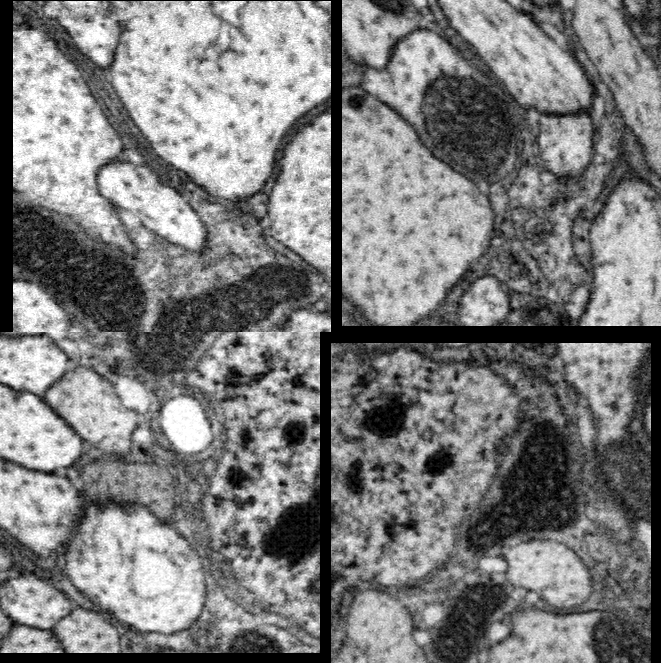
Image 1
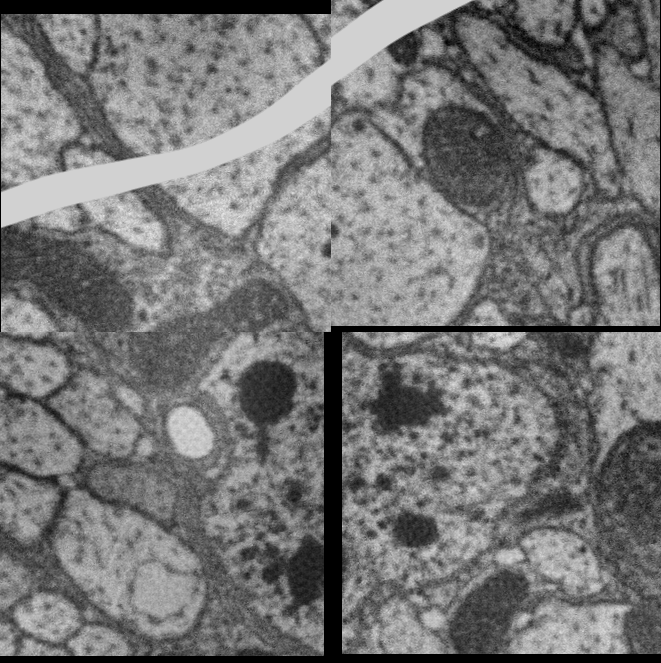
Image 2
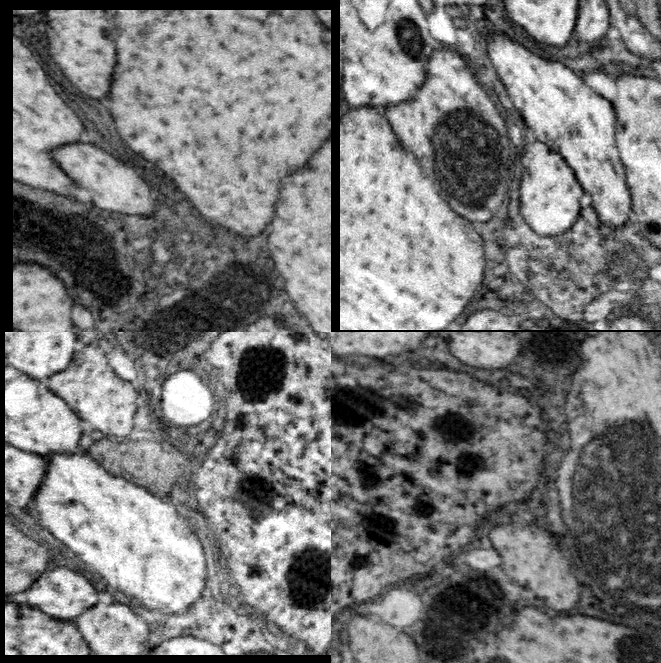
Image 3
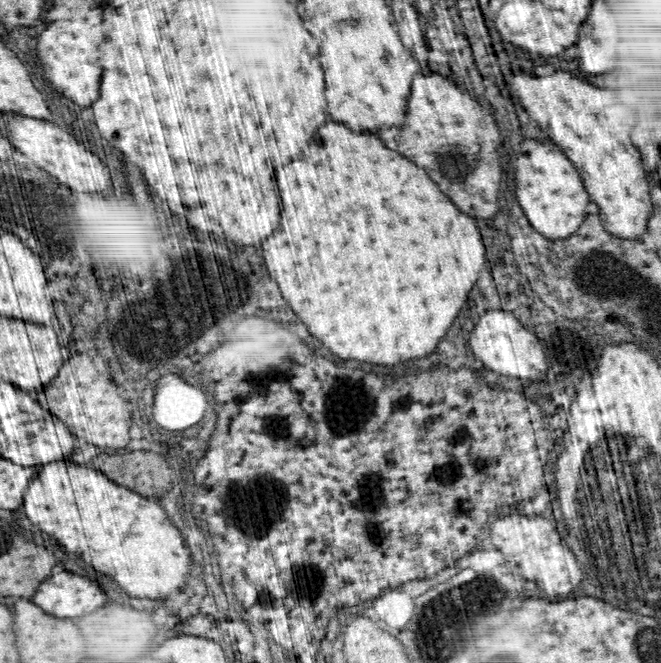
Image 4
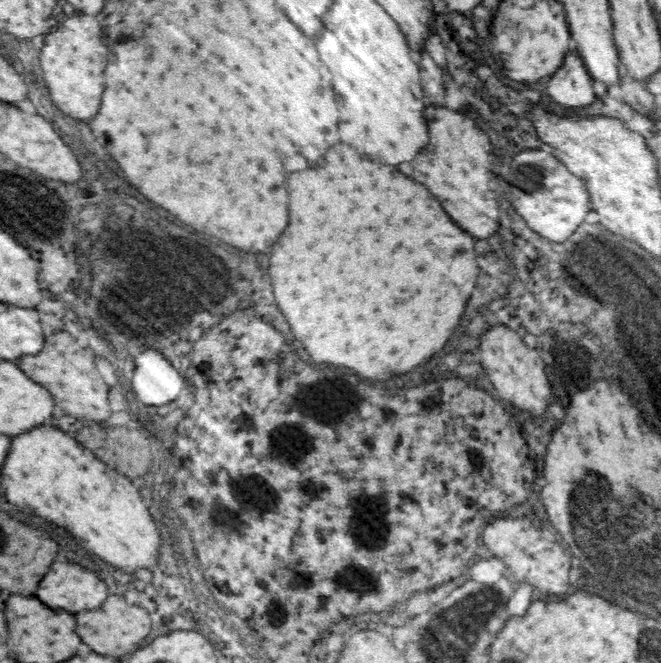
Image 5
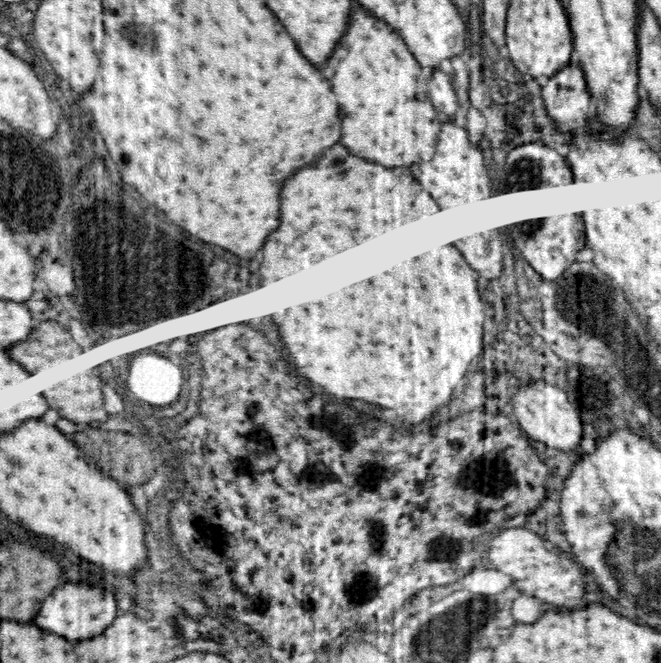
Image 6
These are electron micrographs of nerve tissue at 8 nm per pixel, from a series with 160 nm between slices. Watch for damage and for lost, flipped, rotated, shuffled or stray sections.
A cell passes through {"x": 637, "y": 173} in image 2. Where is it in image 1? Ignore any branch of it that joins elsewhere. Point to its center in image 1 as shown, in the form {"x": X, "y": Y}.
{"x": 639, "y": 91}

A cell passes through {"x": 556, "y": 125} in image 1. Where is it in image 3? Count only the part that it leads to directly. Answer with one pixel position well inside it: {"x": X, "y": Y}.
{"x": 551, "y": 195}

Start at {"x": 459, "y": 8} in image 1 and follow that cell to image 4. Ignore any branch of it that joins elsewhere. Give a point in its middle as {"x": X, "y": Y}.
{"x": 593, "y": 127}

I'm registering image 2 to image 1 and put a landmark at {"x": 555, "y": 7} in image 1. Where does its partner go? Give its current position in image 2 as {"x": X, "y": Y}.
{"x": 551, "y": 27}

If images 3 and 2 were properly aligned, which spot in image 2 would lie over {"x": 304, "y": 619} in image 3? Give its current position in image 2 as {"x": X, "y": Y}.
{"x": 300, "y": 628}

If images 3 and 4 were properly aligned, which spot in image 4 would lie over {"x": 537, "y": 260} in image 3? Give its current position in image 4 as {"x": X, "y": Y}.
{"x": 541, "y": 248}

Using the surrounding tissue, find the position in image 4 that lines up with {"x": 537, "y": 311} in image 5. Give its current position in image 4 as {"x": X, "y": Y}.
{"x": 542, "y": 316}

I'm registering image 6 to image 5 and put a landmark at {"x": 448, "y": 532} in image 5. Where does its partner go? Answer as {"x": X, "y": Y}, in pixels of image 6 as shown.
{"x": 452, "y": 539}

